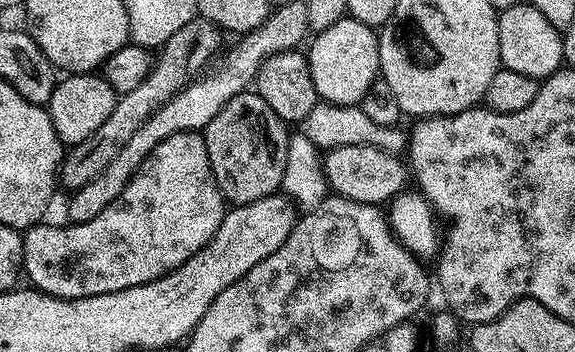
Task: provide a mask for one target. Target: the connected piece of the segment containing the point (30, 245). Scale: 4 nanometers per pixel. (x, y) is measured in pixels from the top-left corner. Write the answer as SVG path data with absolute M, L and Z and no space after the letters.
M181 131L160 141L160 145L156 145L156 149L152 149L152 153L136 169L136 173L128 181L125 189L118 192L116 201L112 201L112 205L108 205L108 209L104 209L104 213L100 213L100 217L92 217L92 221L83 223L69 222L65 227L53 227L39 222L33 227L25 228L22 237L24 275L26 279L30 278L34 282L31 284L37 290L43 291L45 295L55 295L57 299L83 299L93 295L116 293L120 289L128 289L136 285L144 285L148 281L156 281L160 277L164 277L169 271L175 271L180 265L184 265L184 261L188 261L188 257L195 255L204 245L208 245L208 241L216 233L216 229L220 229L220 221L226 215L227 210L227 204L214 180L212 165L208 161L205 138L198 131Z

